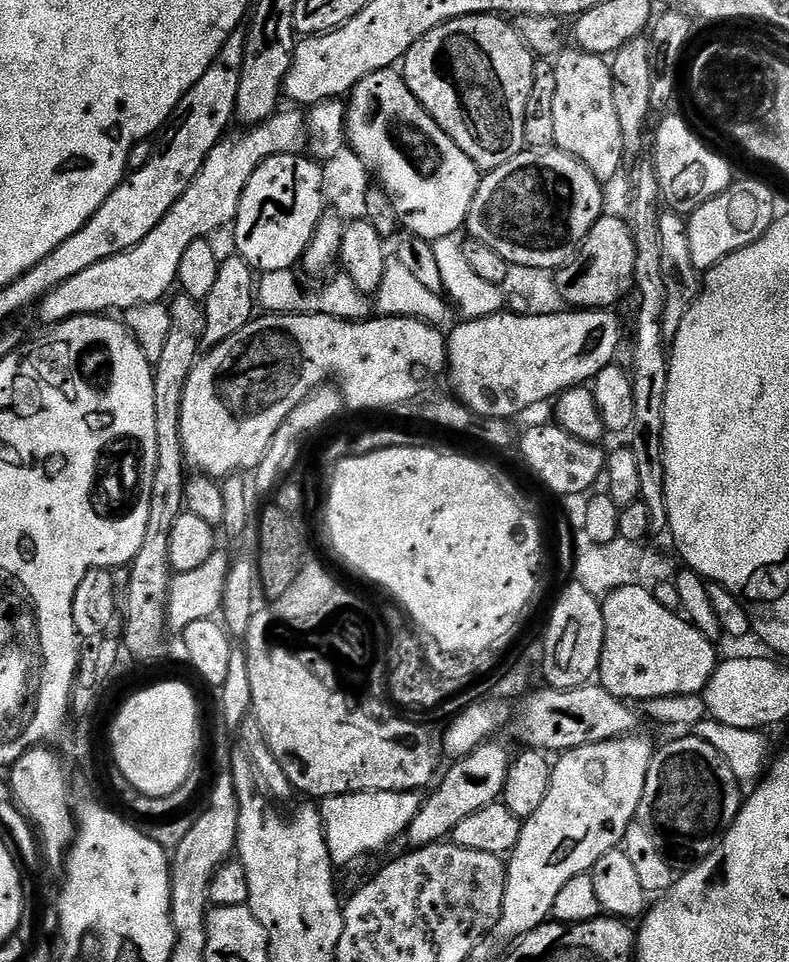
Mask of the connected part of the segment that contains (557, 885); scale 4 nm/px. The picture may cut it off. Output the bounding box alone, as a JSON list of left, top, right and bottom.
[490,734,654,945]

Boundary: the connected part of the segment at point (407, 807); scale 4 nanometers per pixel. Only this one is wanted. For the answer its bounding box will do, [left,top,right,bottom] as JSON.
[319,792,421,865]

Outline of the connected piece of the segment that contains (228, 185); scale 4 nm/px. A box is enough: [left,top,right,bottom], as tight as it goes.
[34,99,346,326]

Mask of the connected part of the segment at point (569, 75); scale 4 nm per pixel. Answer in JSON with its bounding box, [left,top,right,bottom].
[554,50,626,182]

